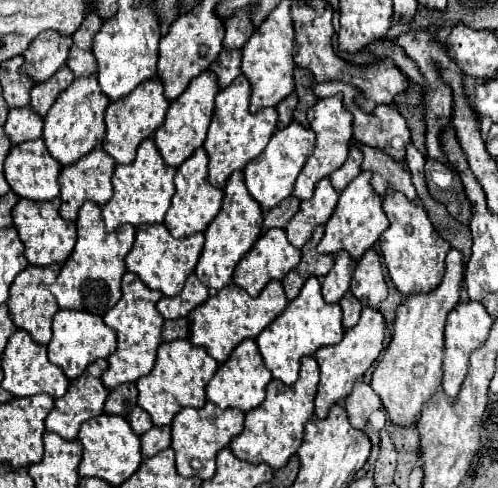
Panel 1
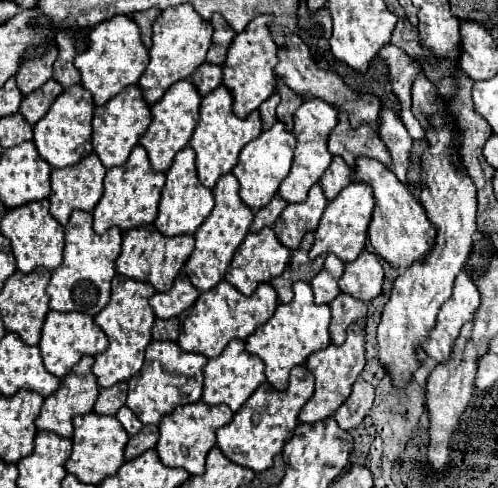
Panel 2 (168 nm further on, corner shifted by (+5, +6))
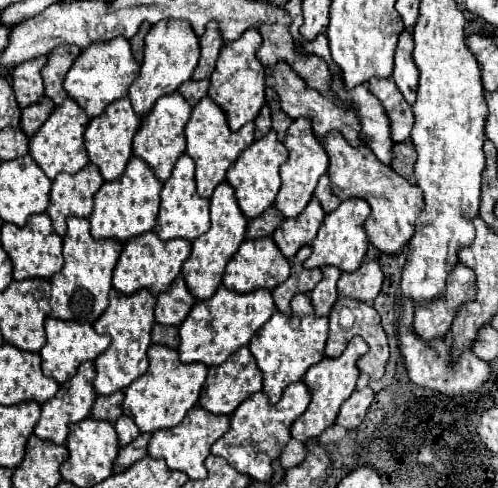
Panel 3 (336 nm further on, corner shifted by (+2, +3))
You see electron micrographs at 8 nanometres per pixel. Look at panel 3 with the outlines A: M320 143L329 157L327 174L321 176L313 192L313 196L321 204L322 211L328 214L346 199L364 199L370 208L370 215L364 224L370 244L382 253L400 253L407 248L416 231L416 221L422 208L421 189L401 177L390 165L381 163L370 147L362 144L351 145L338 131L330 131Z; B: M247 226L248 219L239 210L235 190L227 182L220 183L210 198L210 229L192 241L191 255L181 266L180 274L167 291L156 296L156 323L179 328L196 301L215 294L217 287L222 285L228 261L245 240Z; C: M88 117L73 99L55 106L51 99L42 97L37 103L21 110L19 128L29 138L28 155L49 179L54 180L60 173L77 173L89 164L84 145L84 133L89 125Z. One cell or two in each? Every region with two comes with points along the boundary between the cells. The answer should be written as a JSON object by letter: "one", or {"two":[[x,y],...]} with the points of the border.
{"A":{"two":[[326,174],[329,179],[329,188],[342,201]]},"B":{"two":[[180,273],[188,292],[196,300]]},"C":{"two":[[56,106],[43,122],[29,138]]}}

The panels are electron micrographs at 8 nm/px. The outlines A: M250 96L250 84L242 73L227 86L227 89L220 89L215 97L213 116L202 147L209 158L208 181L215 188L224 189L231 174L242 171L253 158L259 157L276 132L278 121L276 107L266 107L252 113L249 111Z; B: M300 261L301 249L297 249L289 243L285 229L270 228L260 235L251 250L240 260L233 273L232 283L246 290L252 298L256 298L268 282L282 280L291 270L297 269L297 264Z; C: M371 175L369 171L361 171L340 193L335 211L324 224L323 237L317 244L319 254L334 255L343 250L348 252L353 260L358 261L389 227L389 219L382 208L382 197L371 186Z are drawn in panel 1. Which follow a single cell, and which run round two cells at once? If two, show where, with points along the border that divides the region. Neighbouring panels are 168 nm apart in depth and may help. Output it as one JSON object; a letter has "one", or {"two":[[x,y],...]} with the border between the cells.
{"A":"one","B":"one","C":"one"}

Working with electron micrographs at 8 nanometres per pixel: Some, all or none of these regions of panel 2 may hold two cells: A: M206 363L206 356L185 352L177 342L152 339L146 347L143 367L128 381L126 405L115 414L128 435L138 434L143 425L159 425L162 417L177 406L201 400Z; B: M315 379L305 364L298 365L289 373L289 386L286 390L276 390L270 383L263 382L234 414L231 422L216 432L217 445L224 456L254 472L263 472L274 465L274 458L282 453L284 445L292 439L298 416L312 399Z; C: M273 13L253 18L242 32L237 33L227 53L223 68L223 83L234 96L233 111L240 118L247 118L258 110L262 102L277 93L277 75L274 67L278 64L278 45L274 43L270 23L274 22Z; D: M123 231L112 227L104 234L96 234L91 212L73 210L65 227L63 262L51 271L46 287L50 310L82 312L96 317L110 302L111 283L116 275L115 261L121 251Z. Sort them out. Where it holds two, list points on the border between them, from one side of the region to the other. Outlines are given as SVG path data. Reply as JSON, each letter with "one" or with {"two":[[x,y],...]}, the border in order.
{"A":{"two":[[124,405],[134,414],[143,424]]},"B":"one","C":"one","D":"one"}

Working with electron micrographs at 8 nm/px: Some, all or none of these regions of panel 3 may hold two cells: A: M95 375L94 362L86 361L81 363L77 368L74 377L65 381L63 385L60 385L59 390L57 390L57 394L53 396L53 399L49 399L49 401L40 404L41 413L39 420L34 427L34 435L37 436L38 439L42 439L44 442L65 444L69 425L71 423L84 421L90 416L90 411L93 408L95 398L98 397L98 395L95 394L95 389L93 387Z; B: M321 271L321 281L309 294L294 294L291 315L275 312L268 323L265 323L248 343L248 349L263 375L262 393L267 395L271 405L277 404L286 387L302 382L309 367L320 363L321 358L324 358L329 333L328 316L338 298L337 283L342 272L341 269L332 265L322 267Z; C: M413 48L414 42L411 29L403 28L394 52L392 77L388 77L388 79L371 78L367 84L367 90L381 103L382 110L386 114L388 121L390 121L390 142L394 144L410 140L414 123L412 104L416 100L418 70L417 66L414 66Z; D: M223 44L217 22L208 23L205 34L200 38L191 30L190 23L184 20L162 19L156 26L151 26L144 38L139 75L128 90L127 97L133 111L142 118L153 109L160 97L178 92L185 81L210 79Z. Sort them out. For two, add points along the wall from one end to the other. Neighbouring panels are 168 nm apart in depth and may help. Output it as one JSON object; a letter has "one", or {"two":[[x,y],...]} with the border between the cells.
{"A":"one","B":{"two":[[309,294],[314,313],[317,316],[327,316]]},"C":{"two":[[392,77],[397,90],[411,105]]},"D":{"two":[[200,38],[198,40],[198,62],[189,77],[190,79]]}}

